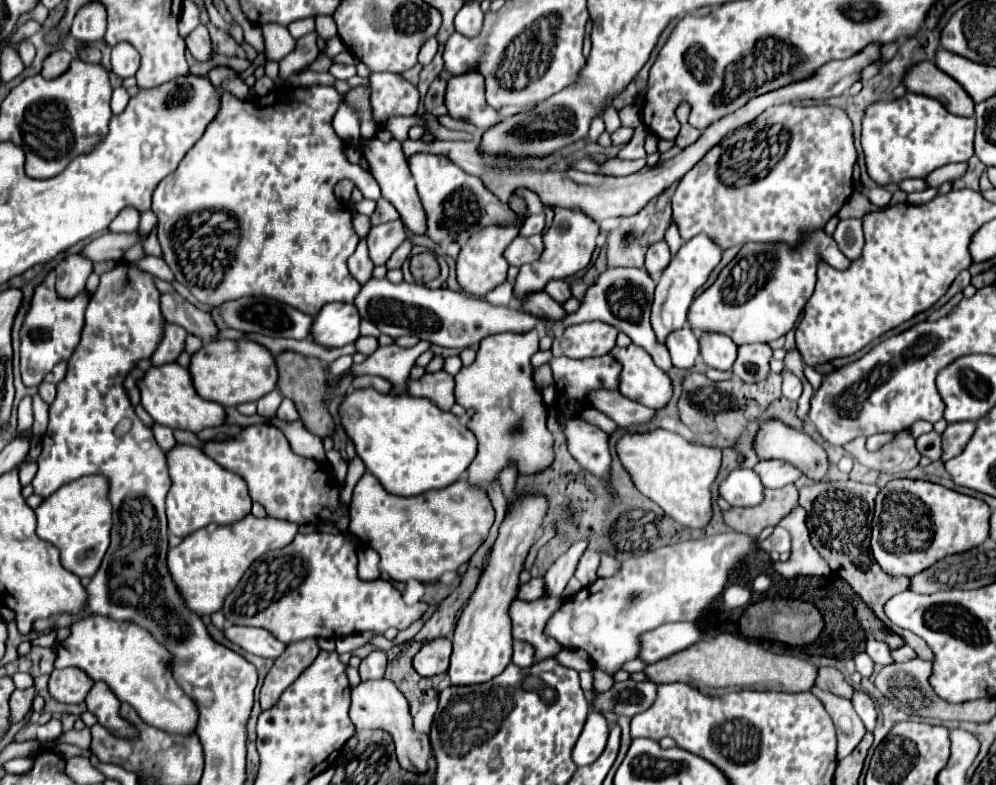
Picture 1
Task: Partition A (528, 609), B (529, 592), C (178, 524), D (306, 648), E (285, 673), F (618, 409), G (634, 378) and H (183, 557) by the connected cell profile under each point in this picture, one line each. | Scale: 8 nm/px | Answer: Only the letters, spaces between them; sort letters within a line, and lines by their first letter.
A
B
C
D E
F
G
H

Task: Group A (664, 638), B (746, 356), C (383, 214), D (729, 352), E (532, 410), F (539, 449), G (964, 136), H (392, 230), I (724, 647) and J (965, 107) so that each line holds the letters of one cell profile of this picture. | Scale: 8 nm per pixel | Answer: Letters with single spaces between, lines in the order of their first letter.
A
B
C
D
E F
G
H
I
J

